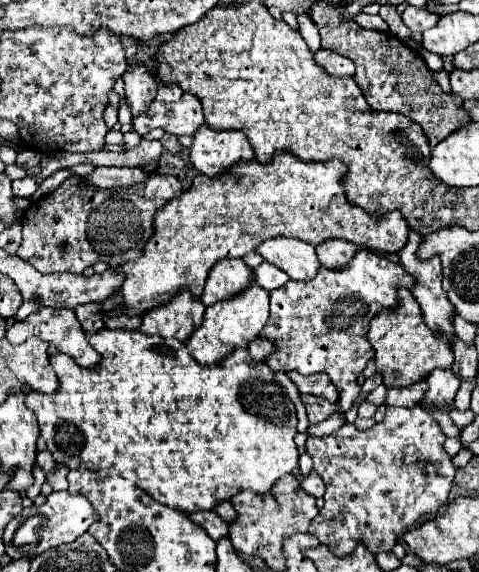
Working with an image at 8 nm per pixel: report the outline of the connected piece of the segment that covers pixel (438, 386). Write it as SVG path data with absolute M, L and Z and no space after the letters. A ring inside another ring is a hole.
M433 369L427 377L429 389L421 401L423 409L427 409L433 417L437 417L443 433L447 437L459 437L461 431L451 423L449 419L449 403L453 401L457 389L459 389L459 379L451 369ZM435 405L435 407L429 407Z

